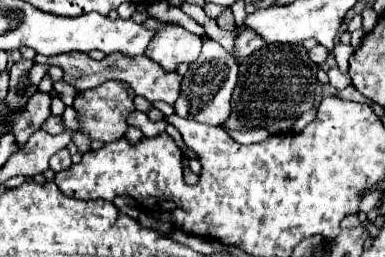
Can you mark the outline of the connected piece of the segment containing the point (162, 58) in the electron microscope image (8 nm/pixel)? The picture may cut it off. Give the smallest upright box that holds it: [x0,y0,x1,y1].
[145,23,201,73]

